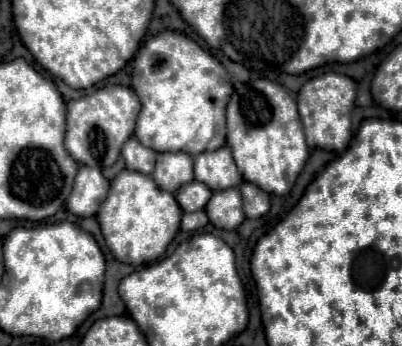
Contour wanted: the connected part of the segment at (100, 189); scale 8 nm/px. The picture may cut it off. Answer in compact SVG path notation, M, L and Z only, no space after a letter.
M82 165L78 169L74 189L66 201L66 209L78 217L94 217L106 199L110 181L96 167Z

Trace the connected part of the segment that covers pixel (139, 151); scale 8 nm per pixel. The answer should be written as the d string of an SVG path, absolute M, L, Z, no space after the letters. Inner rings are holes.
M130 137L126 141L126 145L122 147L122 157L126 161L126 169L130 169L130 171L140 171L146 175L150 175L154 171L156 151L138 143L136 137Z

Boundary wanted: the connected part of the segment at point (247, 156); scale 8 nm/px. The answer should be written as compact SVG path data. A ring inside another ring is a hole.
M256 79L236 85L228 105L228 147L246 183L254 183L270 195L290 193L310 153L298 119L298 105L280 83Z

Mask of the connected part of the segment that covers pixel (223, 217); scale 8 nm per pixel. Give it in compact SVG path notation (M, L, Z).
M232 187L230 191L216 191L204 211L214 227L226 231L236 229L244 221L242 195L238 187Z

